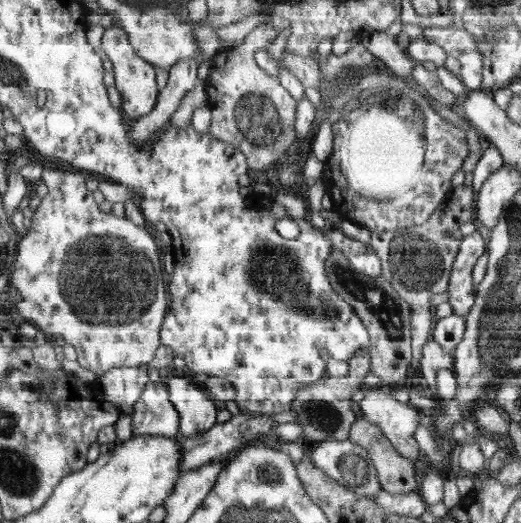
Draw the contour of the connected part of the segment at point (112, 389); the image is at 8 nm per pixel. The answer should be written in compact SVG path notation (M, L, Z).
M115 367L98 379L105 398L115 403L123 412L130 412L132 405L142 397L144 387L150 383L148 369Z

